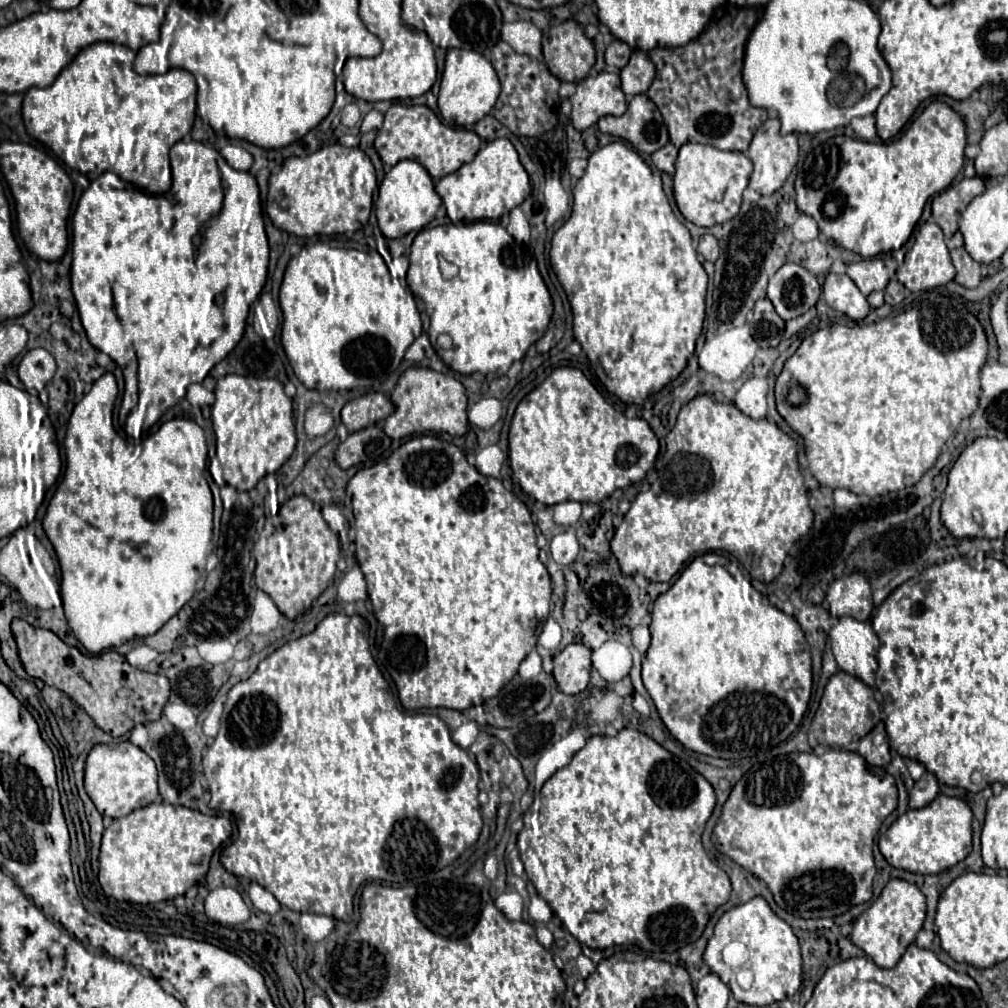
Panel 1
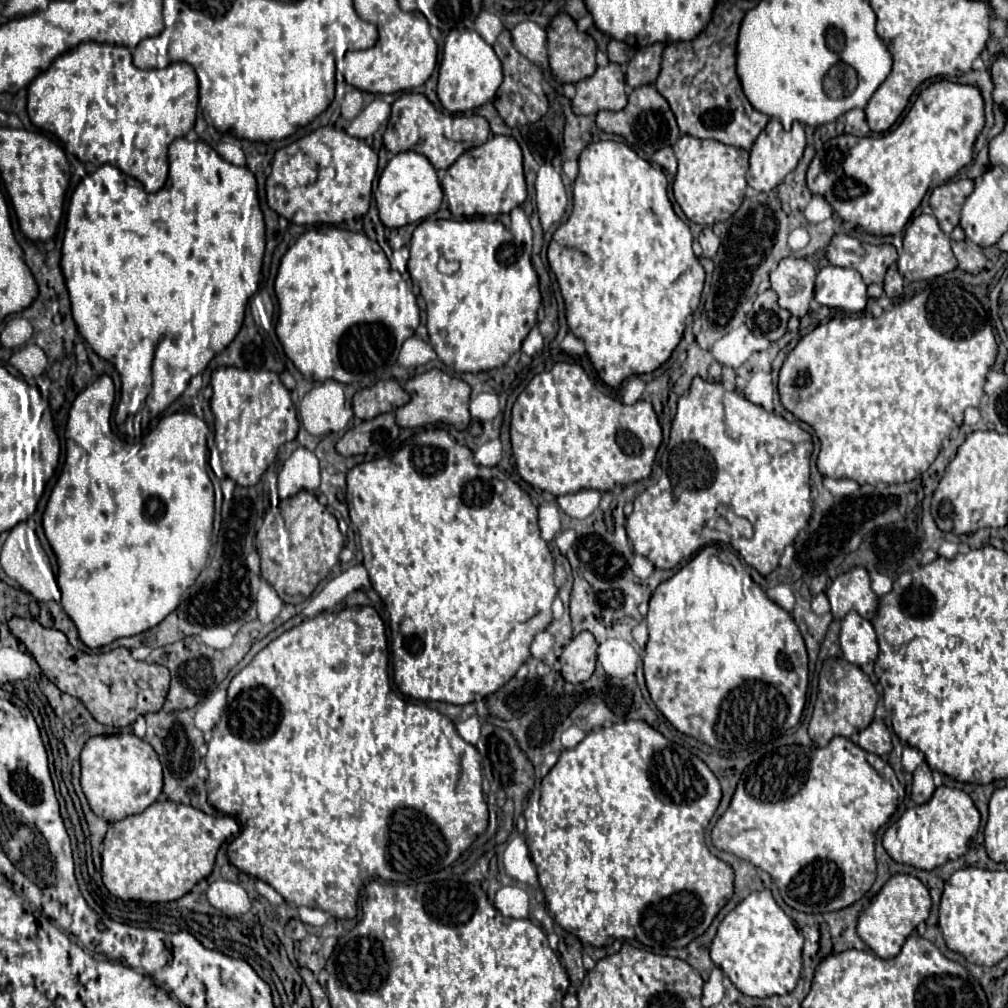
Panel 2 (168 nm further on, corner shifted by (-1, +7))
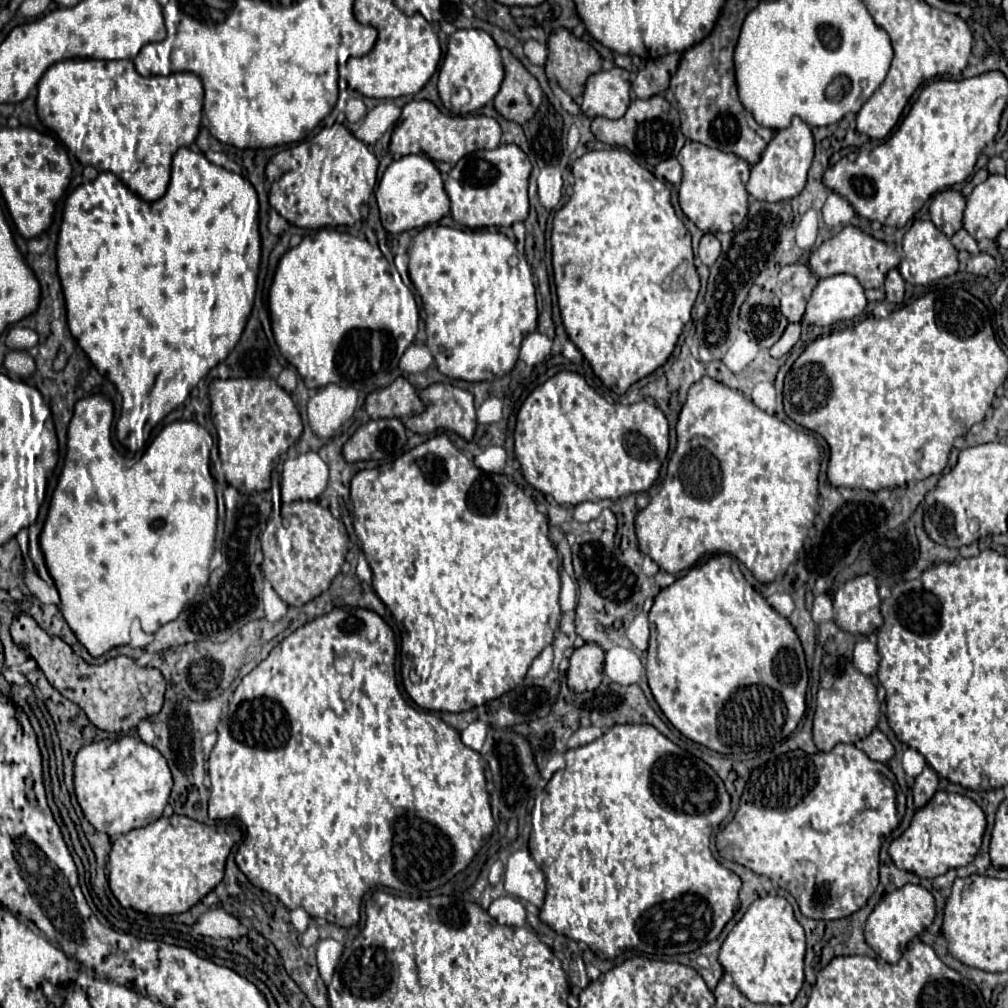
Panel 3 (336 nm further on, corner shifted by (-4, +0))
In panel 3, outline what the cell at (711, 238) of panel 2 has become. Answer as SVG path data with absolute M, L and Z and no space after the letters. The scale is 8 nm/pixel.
M705 233L703 239L701 239L701 243L699 243L699 253L697 253L697 257L699 257L705 265L711 267L711 265L717 261L719 253L721 253L721 243L719 243L719 239L717 239L713 233Z

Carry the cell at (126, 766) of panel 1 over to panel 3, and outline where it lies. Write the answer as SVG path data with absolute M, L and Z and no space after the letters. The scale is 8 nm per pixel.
M123 735L119 739L103 739L99 743L89 743L79 751L75 757L75 793L77 801L87 817L87 821L97 829L103 831L111 837L127 833L137 827L147 827L155 819L163 815L163 809L169 801L169 793L173 787L171 771L167 767L167 761L155 747L143 743L139 737L133 735Z

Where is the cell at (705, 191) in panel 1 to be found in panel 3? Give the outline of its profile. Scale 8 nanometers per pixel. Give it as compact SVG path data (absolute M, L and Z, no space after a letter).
M687 141L677 155L683 167L683 181L679 187L679 205L687 219L691 219L703 233L733 231L749 211L749 193L745 189L749 179L749 163L733 153L711 149L703 143Z

